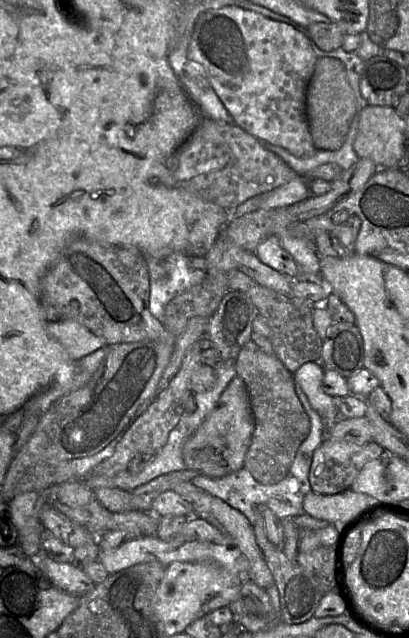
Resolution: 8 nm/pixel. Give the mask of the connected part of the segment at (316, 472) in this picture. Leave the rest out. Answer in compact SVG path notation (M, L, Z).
M326 437L315 450L309 472L309 481L314 492L334 495L351 489L354 480L366 463L379 458L384 448L373 439L364 444Z

